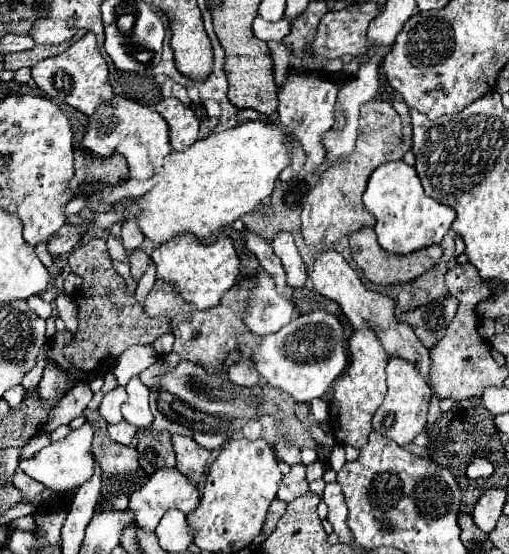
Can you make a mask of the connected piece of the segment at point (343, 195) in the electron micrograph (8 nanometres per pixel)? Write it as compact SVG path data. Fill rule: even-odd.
M373 99L361 105L359 119L359 135L355 151L345 157L345 161L337 161L337 165L329 167L321 173L319 183L307 193L303 213L301 213L301 233L305 243L311 249L319 249L323 245L333 245L343 235L351 235L353 231L369 225L375 225L373 213L369 213L361 201L361 195L367 187L367 179L371 173L387 161L399 161L413 147L413 127L405 125L401 115L387 101Z

